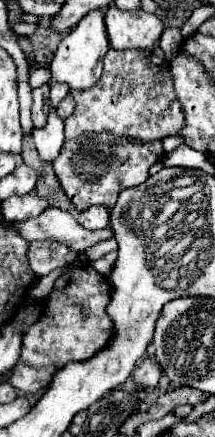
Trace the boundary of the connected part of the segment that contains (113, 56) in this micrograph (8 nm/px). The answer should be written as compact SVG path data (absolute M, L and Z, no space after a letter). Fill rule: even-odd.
M109 50L103 58L103 74L95 86L71 92L77 108L65 120L65 138L75 140L83 134L109 132L127 140L161 140L177 134L183 122L181 106L173 92L169 62L147 50Z

